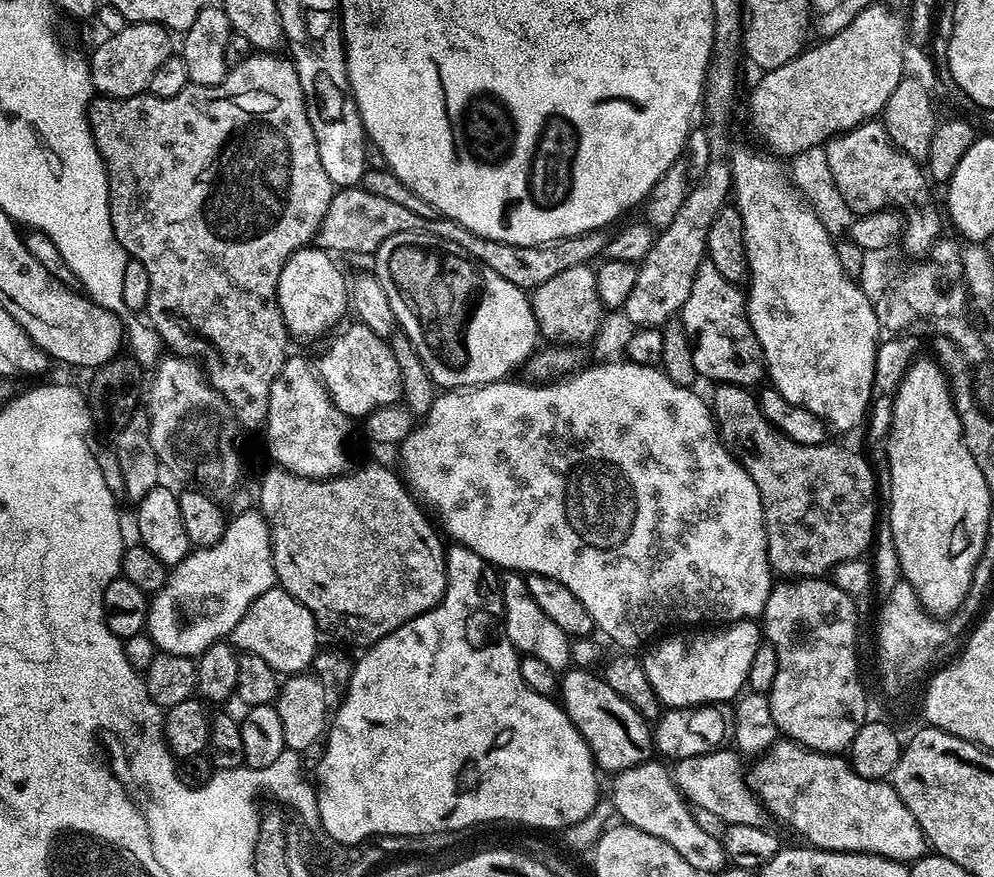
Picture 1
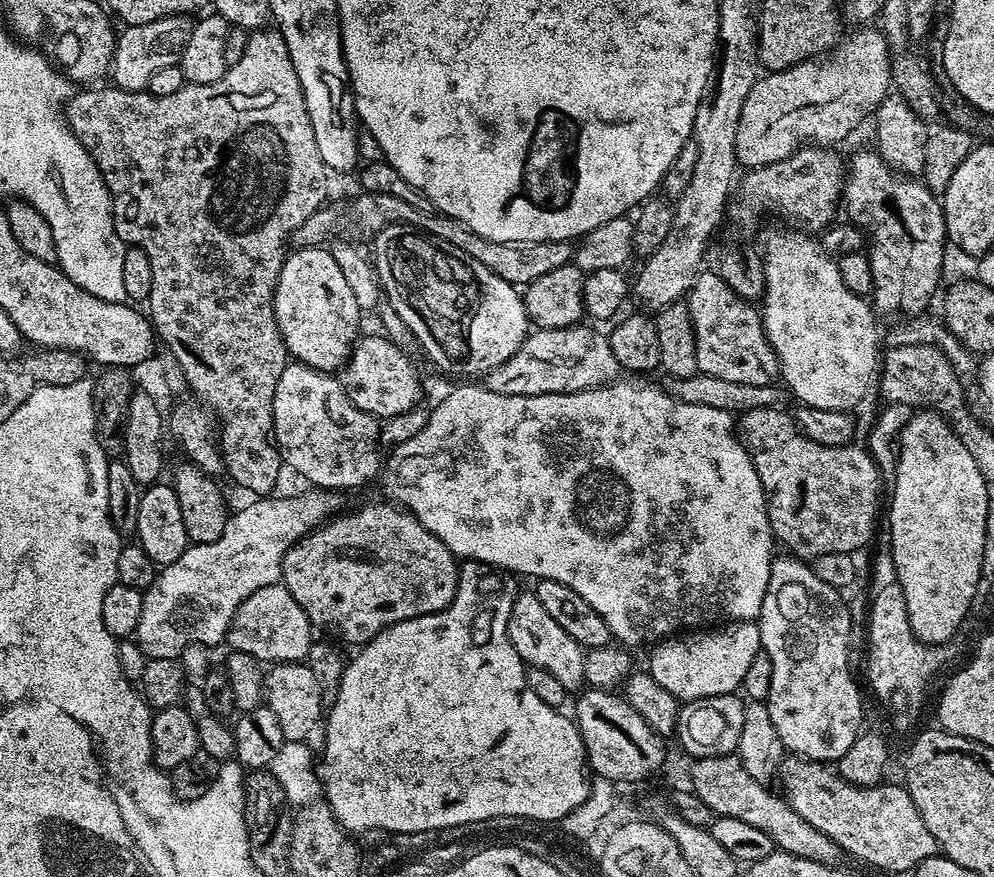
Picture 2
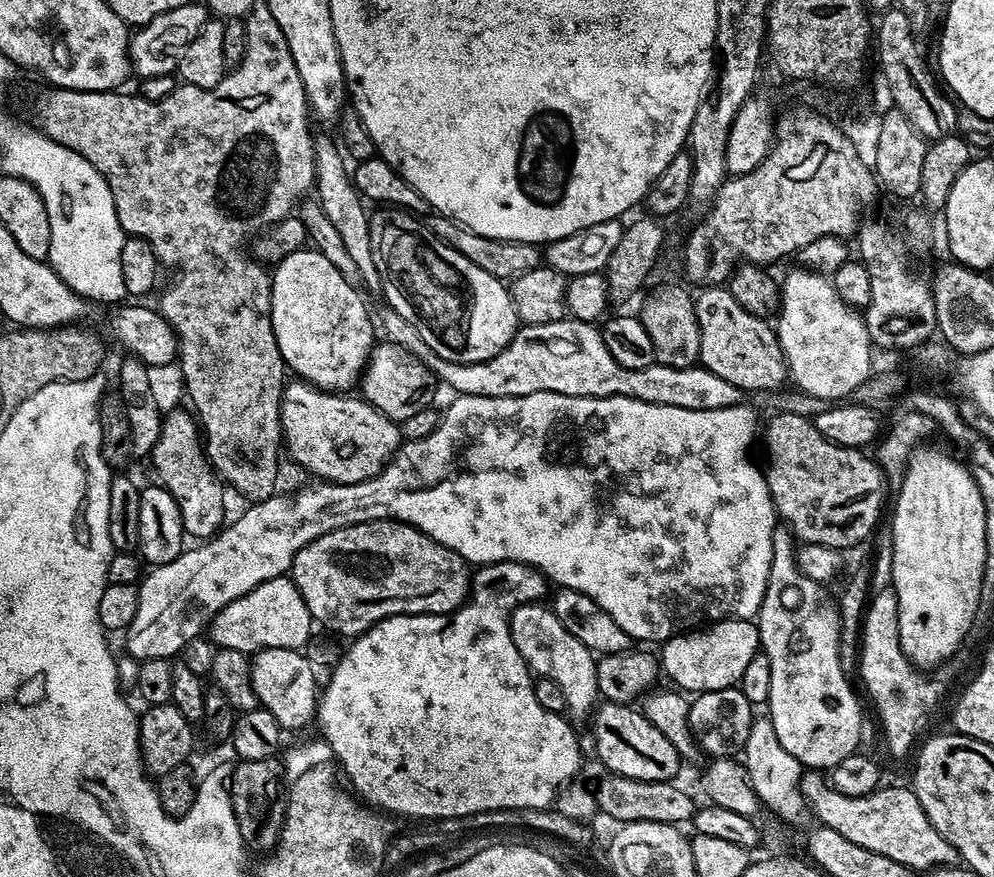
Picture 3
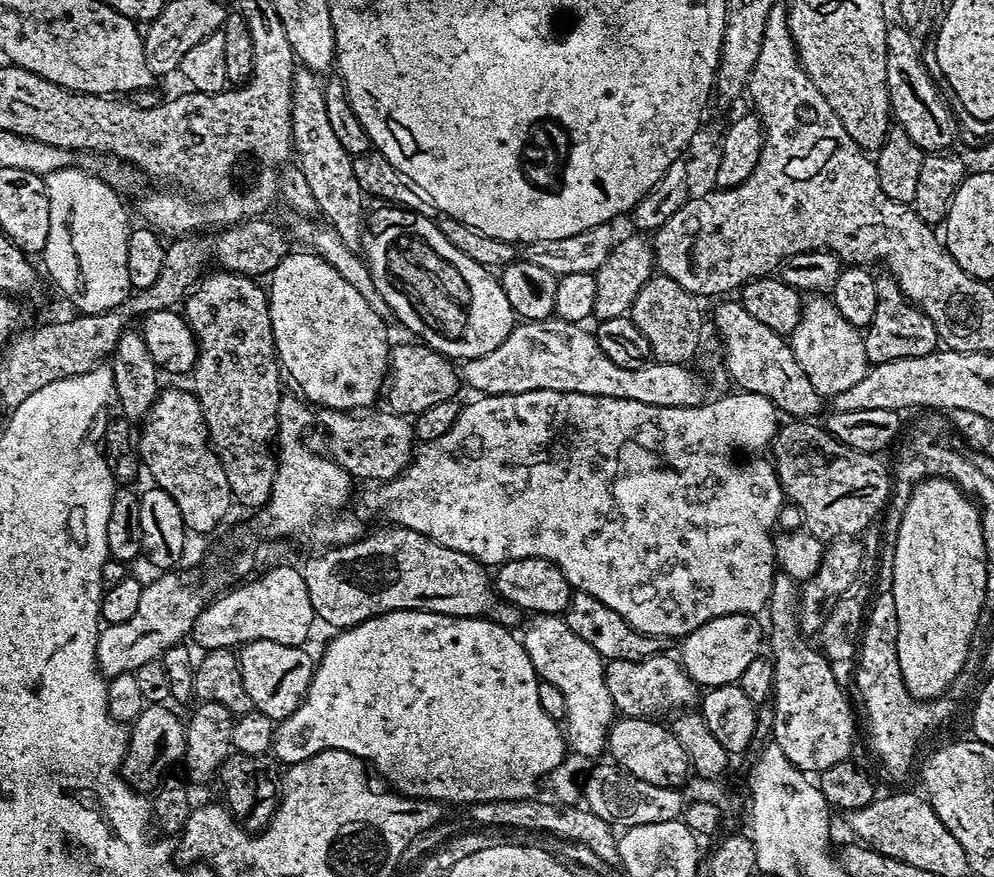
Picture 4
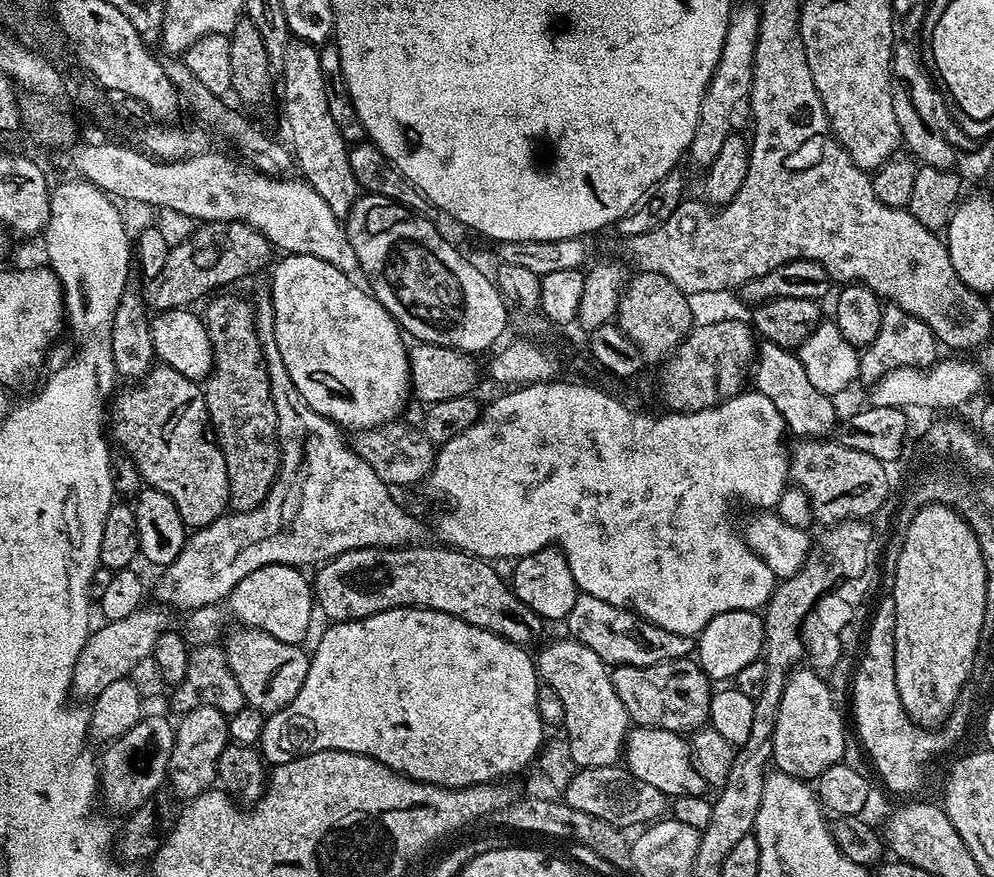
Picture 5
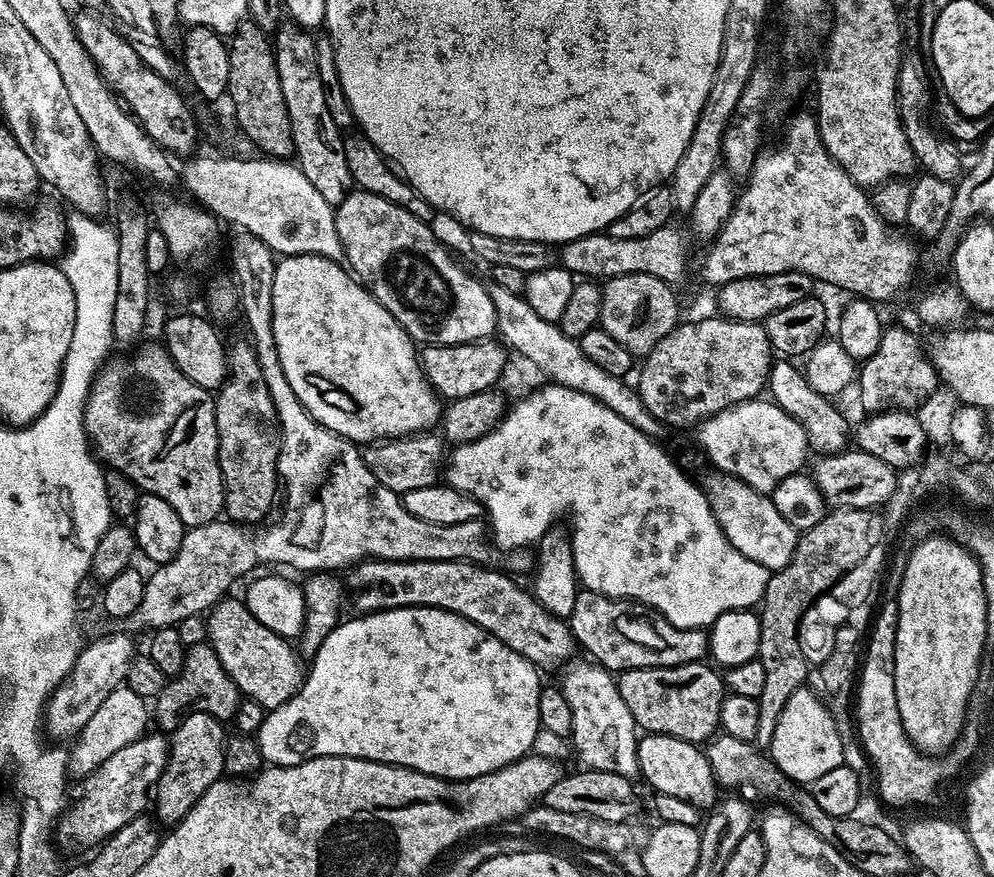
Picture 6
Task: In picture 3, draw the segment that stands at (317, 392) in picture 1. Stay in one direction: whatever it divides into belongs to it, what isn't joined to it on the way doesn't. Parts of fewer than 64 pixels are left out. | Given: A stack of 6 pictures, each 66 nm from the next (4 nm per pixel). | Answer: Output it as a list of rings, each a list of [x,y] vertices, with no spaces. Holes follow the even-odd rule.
[[[299,378],[293,379],[292,381],[285,383],[284,393],[280,399],[280,430],[282,433],[282,444],[288,452],[292,455],[292,460],[296,464],[301,464],[308,472],[313,472],[313,477],[319,478],[324,482],[331,482],[333,484],[357,484],[363,480],[369,480],[374,478],[378,473],[384,469],[392,460],[392,456],[397,452],[402,443],[402,428],[399,423],[390,418],[386,418],[386,414],[382,414],[374,406],[370,406],[367,402],[356,394],[341,394],[338,392],[321,392],[319,388],[315,388],[313,384],[307,383]]]

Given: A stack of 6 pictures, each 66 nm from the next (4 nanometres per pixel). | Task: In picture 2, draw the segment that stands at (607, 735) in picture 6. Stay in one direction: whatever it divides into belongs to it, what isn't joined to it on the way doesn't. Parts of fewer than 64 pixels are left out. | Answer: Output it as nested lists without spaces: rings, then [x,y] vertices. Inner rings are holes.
[[[519,593],[516,596],[508,623],[508,633],[510,634],[511,644],[518,651],[519,656],[523,658],[525,665],[549,671],[569,692],[576,692],[581,689],[581,686],[585,683],[583,662],[585,651],[543,609],[535,593]]]

